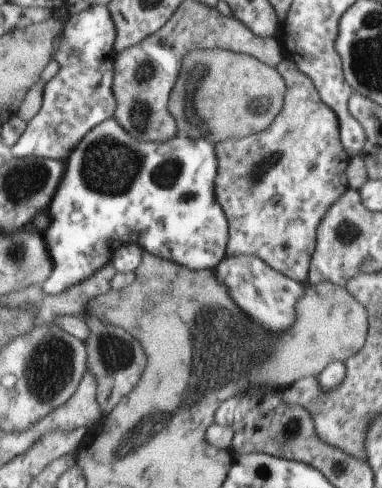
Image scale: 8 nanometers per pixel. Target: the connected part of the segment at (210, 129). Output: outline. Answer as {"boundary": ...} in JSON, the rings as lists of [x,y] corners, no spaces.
{"boundary":[[[200,49],[189,53],[183,61],[178,79],[175,82],[168,99],[168,110],[176,123],[179,134],[187,134],[189,138],[213,138],[213,142],[226,142],[231,138],[249,138],[250,135],[260,134],[263,130],[268,130],[283,109],[284,98],[287,96],[287,84],[283,76],[273,66],[266,66],[259,59],[249,54],[240,54],[236,51],[222,49]]]}

